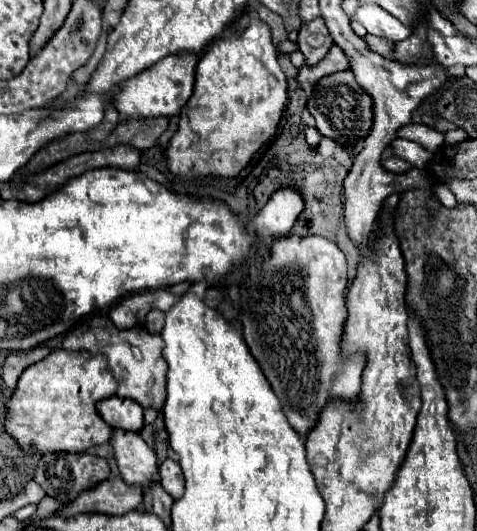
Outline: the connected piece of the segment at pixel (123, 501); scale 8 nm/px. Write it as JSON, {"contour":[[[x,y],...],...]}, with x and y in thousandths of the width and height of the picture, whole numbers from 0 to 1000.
{"contour":[[[233,898],[203,917],[178,925],[157,940],[157,947],[140,951],[128,970],[161,970],[161,966],[216,966],[216,970],[262,970],[270,962],[291,959],[300,940],[296,913],[266,913],[254,898]]]}

